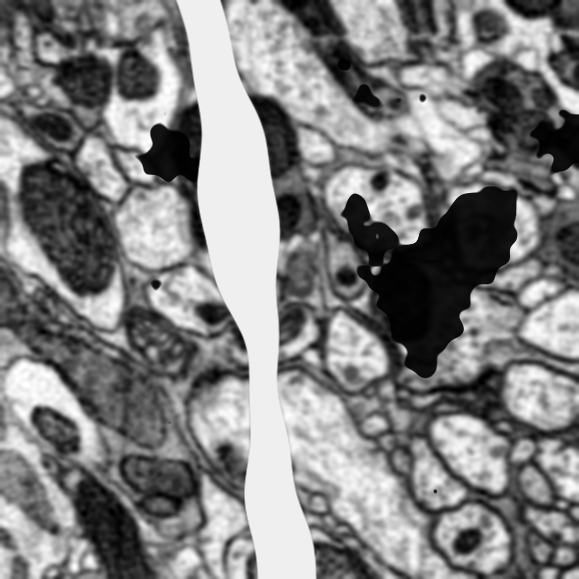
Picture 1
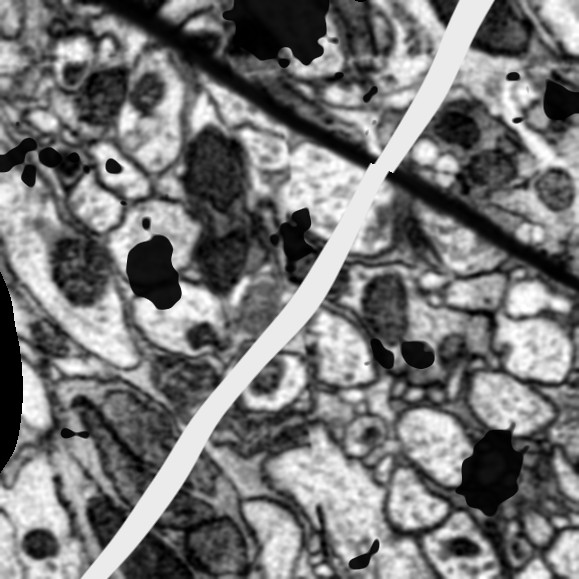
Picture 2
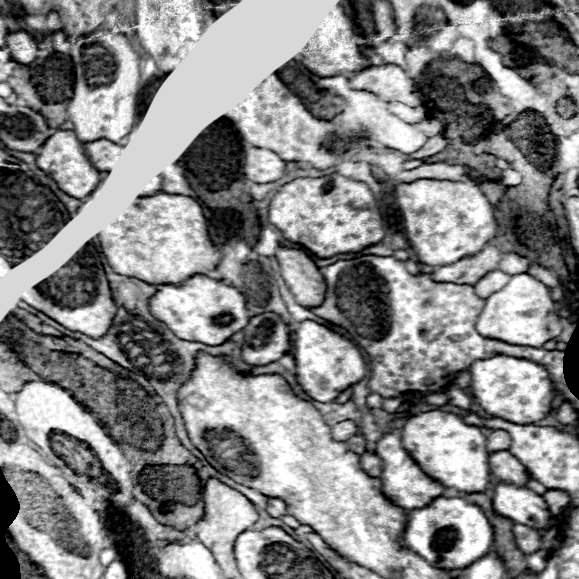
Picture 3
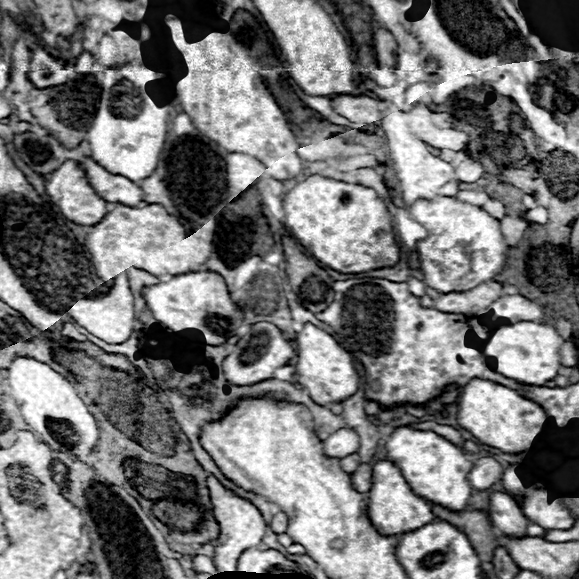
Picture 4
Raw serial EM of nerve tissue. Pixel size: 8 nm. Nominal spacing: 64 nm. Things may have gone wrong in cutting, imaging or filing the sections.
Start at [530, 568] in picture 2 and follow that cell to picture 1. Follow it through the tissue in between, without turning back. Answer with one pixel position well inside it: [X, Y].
[565, 557]

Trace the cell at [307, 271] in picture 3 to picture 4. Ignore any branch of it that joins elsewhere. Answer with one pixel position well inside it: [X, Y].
[299, 269]

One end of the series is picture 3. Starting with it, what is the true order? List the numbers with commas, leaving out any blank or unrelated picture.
3, 1, 4, 2

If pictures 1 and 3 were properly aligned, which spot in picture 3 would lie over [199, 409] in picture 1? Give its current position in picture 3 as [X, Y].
[200, 415]

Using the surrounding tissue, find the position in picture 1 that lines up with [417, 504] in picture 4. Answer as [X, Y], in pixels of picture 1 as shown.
[454, 483]

